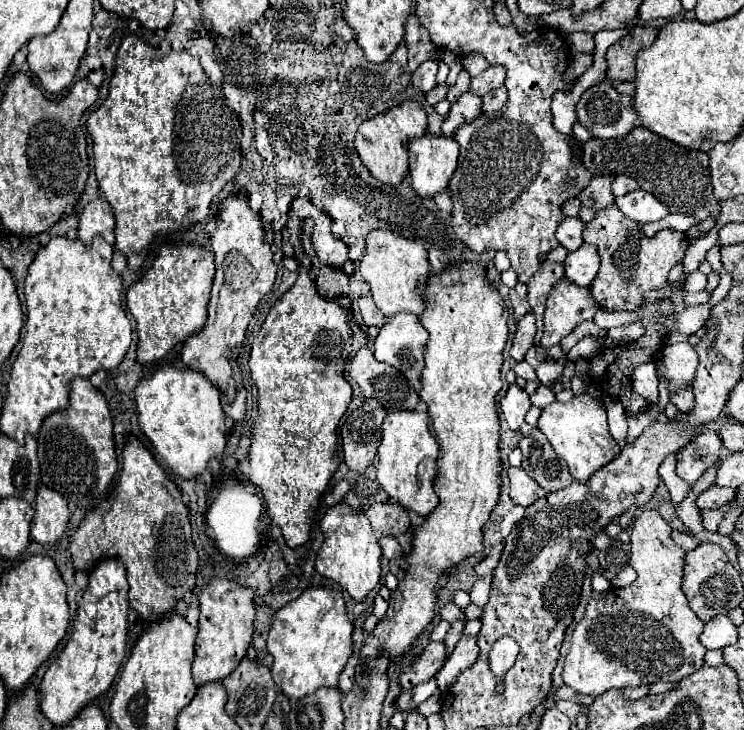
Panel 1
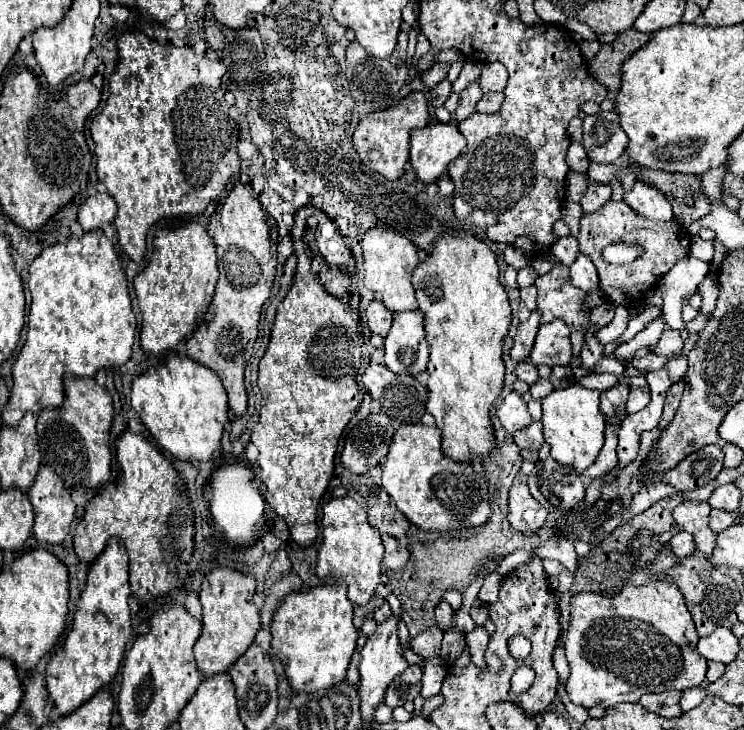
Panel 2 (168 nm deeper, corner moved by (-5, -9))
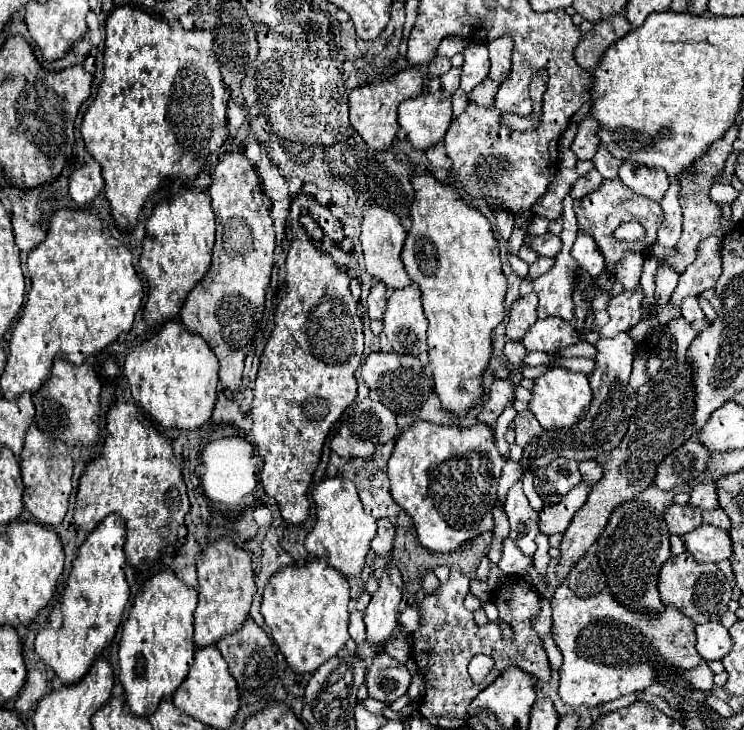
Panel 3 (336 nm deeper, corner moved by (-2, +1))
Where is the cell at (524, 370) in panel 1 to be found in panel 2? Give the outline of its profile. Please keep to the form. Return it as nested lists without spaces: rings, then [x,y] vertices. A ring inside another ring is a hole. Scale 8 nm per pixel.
[[[526,360],[526,362],[520,362],[520,364],[516,366],[516,376],[518,376],[520,380],[524,380],[528,386],[532,386],[532,384],[538,380],[536,366],[534,366],[530,360]]]

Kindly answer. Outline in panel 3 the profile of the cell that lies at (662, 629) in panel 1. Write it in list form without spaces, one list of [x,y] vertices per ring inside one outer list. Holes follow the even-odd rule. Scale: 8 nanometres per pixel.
[[[563,584],[557,586],[551,608],[551,636],[563,654],[563,664],[559,666],[559,696],[569,706],[599,706],[625,694],[645,690],[655,682],[655,666],[659,662],[667,662],[667,666],[679,670],[691,670],[701,664],[695,650],[695,624],[673,606],[665,606],[663,614],[633,614],[629,608],[621,606],[609,590],[593,598],[577,598],[575,592]]]

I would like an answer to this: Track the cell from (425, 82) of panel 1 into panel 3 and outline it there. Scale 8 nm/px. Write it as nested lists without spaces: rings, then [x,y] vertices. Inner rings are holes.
[[[449,36],[449,38],[445,38],[445,40],[441,42],[441,46],[439,46],[437,54],[439,54],[439,56],[445,56],[445,58],[450,59],[453,54],[463,52],[463,50],[465,50],[465,46],[467,46],[467,38]]]

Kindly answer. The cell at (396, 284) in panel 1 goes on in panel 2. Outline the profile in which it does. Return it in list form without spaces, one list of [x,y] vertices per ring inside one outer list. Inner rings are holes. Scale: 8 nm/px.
[[[370,228],[368,234],[364,236],[362,242],[362,250],[364,250],[364,284],[368,290],[372,290],[382,302],[384,306],[398,314],[404,310],[414,310],[416,308],[416,298],[414,298],[414,288],[412,288],[412,272],[414,266],[418,266],[420,256],[418,256],[418,248],[414,242],[406,240],[406,236],[398,236],[398,232],[386,230],[382,228]]]

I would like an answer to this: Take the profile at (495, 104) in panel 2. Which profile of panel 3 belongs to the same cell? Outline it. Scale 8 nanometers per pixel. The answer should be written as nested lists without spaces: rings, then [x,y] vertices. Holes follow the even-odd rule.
[[[485,78],[479,86],[473,88],[473,92],[469,92],[469,100],[477,102],[481,106],[491,106],[497,90],[499,90],[499,84],[493,82],[491,78]]]

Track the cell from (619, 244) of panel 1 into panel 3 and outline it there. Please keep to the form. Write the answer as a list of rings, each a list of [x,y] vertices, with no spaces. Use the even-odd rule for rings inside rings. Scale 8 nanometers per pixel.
[[[619,180],[603,182],[599,186],[599,190],[593,190],[591,194],[587,194],[587,198],[575,200],[573,202],[573,210],[575,210],[575,216],[577,216],[579,232],[585,232],[585,234],[589,234],[589,236],[595,238],[599,250],[603,252],[603,256],[607,260],[607,270],[609,272],[613,272],[615,266],[621,262],[621,256],[625,252],[629,252],[629,248],[623,246],[625,242],[615,242],[615,236],[613,236],[613,232],[621,224],[637,222],[637,224],[641,224],[645,228],[645,238],[639,240],[637,252],[647,254],[649,246],[657,240],[657,228],[663,222],[663,210],[661,210],[661,206],[657,202],[651,202],[649,198],[643,198],[643,196],[635,194],[633,190],[627,190],[627,186],[623,186],[623,182],[619,182]]]

